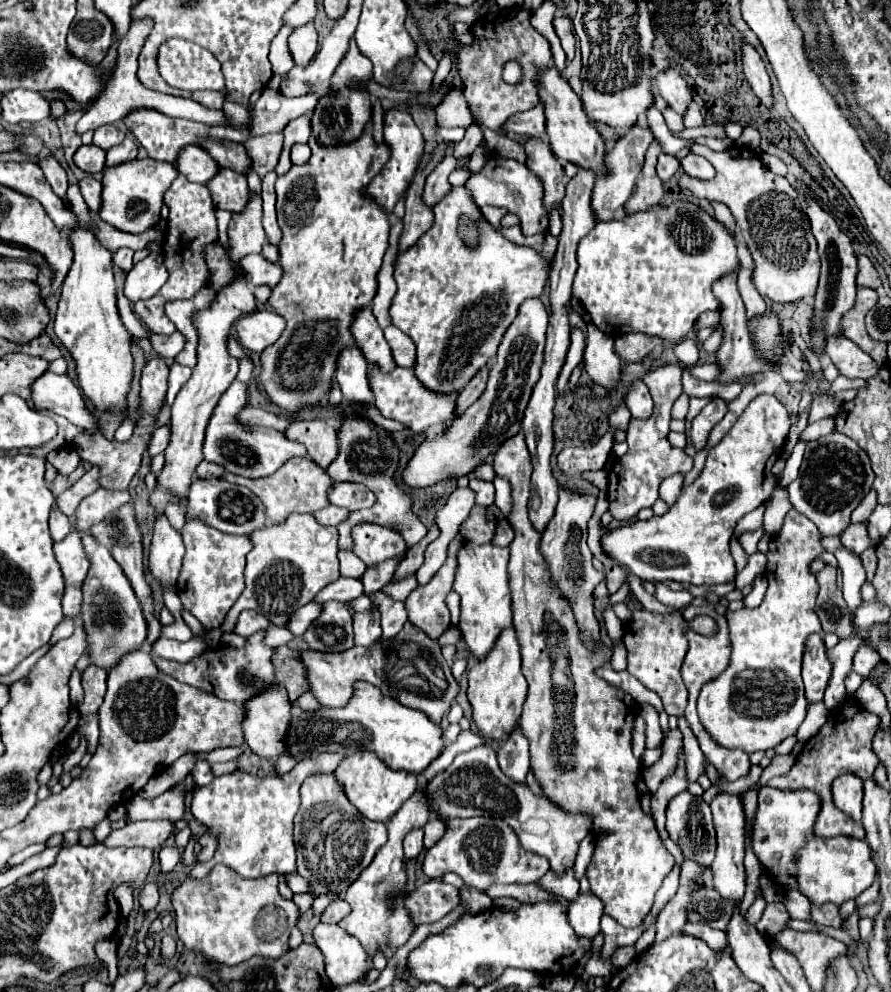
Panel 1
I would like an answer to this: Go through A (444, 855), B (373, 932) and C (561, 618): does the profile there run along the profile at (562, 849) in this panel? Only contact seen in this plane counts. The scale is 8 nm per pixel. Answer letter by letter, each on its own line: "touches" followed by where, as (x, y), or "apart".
A: touches (511, 829)
B: touches (428, 801)
C: touches (569, 812)

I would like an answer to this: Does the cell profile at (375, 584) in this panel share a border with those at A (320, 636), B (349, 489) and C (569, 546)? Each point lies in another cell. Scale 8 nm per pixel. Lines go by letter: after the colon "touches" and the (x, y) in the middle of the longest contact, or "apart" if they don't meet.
A: apart
B: apart
C: apart

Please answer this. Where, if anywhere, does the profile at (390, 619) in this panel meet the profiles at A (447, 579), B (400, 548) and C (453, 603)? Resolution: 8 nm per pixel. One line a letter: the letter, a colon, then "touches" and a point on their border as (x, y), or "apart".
A: touches (406, 611)
B: apart
C: apart

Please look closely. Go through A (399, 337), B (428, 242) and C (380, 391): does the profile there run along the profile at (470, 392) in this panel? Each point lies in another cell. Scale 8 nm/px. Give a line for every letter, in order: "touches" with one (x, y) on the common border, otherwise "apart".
A: apart
B: touches (474, 375)
C: touches (455, 403)

